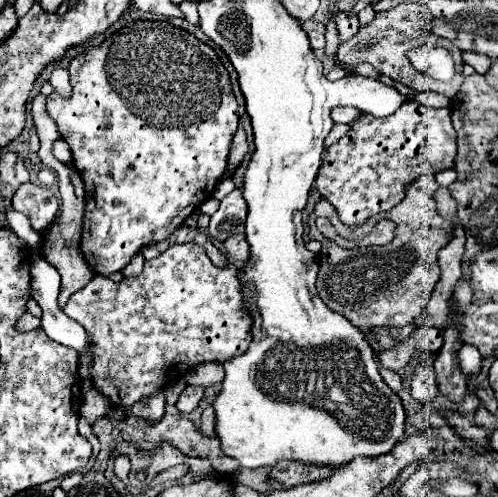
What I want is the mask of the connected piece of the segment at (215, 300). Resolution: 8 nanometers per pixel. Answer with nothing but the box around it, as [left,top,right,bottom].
[64,243,252,407]

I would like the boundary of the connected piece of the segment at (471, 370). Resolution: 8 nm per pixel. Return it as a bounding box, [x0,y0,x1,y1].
[458,345,482,377]

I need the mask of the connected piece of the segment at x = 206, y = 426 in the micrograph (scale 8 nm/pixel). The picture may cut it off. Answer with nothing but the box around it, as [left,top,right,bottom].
[200,407,214,435]

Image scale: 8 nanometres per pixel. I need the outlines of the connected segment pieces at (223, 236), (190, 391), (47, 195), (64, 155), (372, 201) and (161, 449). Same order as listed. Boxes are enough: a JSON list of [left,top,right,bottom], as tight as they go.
[[208,189,248,241],[176,385,204,413],[12,183,58,233],[52,139,72,163],[314,99,456,231],[105,441,188,481]]

